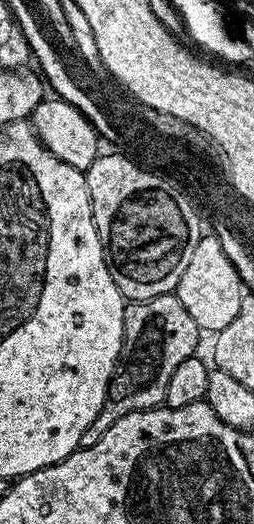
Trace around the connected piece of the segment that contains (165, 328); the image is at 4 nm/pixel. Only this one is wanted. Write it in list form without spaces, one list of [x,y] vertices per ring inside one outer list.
[[[177,292],[129,302],[124,315],[122,350],[118,356],[120,375],[113,378],[100,415],[92,419],[92,427],[88,427],[84,435],[80,435],[80,446],[92,447],[92,443],[96,443],[100,435],[104,435],[104,431],[108,431],[112,423],[116,423],[116,419],[124,419],[124,415],[159,408],[166,400],[168,379],[172,379],[176,367],[180,367],[184,359],[199,352],[198,336],[200,330],[196,319],[188,315]]]

